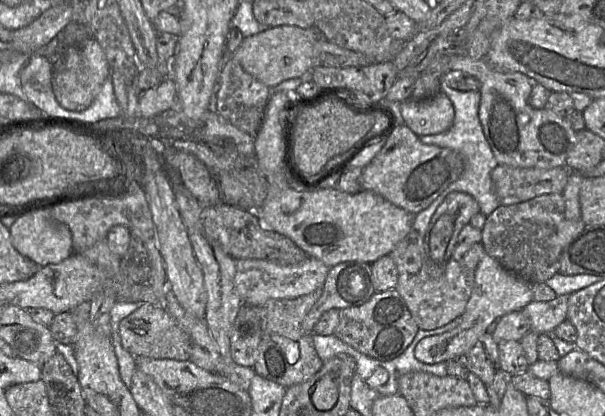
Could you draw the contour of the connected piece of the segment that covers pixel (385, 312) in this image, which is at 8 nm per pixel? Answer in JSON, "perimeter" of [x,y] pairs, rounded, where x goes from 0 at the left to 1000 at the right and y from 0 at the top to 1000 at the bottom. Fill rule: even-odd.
{"perimeter":[[[658,697],[618,702],[613,716],[595,736],[562,745],[560,779],[552,805],[590,844],[628,868],[646,868],[661,856],[684,817],[691,784]]]}

